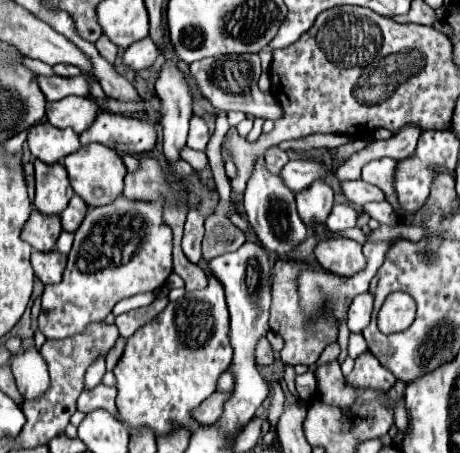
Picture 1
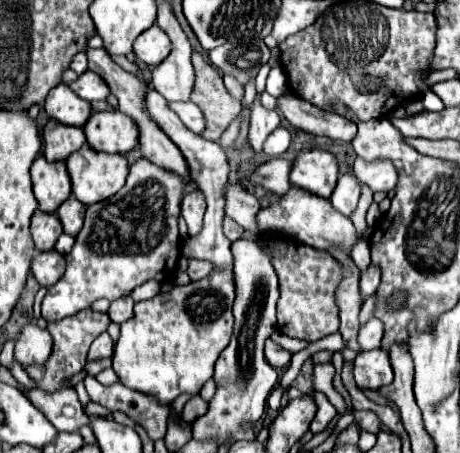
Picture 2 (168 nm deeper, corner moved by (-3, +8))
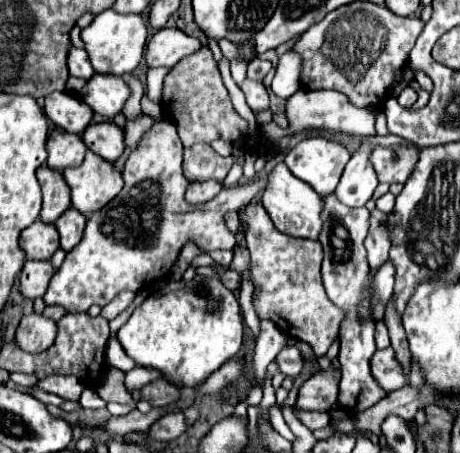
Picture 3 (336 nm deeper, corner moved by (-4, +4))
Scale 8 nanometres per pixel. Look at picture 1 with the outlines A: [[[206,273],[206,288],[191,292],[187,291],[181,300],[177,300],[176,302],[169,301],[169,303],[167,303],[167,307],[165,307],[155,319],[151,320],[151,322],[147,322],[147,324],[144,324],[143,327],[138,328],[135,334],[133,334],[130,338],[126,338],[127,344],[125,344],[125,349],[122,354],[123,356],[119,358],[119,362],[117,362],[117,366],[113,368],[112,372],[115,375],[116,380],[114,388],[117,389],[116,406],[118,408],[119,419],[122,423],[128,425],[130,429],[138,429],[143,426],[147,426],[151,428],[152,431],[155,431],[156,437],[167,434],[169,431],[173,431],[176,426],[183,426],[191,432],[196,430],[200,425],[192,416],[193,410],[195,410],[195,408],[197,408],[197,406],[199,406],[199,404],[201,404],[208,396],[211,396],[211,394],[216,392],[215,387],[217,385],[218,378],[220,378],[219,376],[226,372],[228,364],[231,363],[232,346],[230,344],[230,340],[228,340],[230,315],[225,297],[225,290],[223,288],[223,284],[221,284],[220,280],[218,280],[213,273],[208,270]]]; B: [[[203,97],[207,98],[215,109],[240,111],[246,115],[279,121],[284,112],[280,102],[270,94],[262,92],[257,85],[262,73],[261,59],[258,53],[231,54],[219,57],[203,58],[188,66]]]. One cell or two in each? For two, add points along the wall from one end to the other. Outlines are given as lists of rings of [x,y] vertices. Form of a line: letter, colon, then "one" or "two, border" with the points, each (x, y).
A: one
B: one

